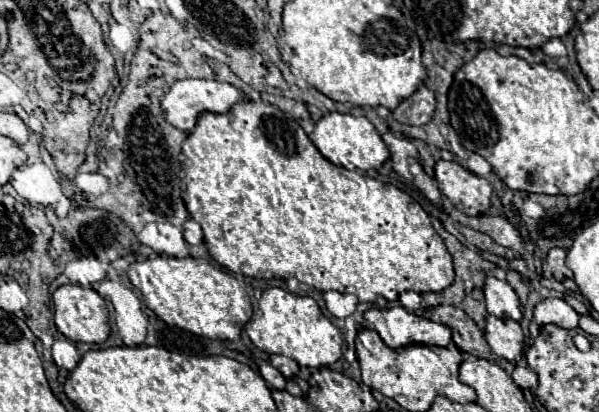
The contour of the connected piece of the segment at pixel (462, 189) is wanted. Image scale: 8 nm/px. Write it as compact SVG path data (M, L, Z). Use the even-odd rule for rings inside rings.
M436 162L436 184L450 202L466 216L484 214L490 208L492 184L458 162Z

